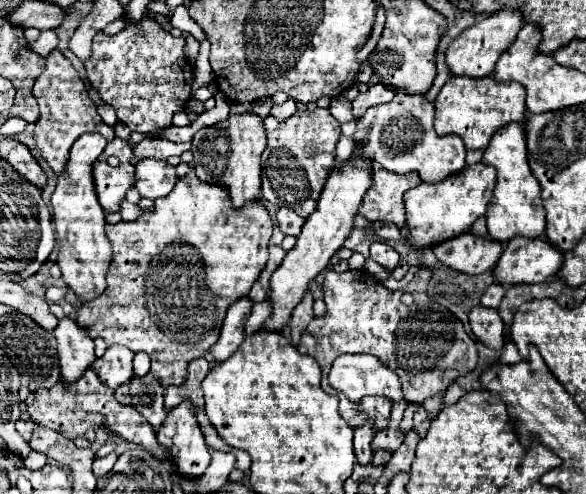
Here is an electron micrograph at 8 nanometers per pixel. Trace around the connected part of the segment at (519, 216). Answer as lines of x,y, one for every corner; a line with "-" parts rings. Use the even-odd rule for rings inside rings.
508,124
508,128
500,128
500,132
496,132
496,136
492,138
492,144
486,148
482,162
498,170
498,182
486,212
488,238
492,238
494,242
508,242
514,236
542,238
546,230
546,212
540,198
540,184
528,168
524,148
524,126

